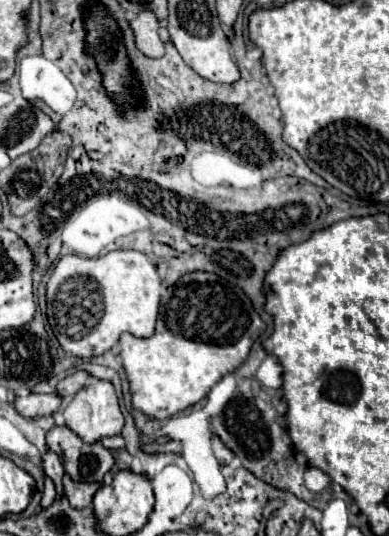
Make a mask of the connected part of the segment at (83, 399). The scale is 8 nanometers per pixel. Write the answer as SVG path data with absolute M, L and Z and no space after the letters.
M93 377L87 381L87 385L81 391L75 393L71 403L65 407L63 417L65 417L65 425L75 435L79 435L85 443L95 443L103 437L119 435L121 429L123 429L123 415L121 415L113 385L109 381L99 381L99 379L93 379Z

